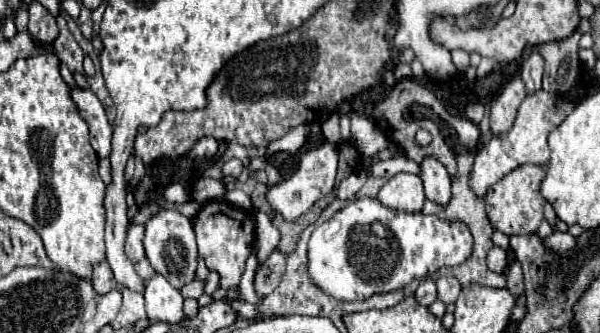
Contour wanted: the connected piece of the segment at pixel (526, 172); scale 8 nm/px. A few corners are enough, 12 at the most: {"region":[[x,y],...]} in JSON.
{"region":[[525,164],[485,198],[491,226],[507,236],[535,234],[545,170]]}

